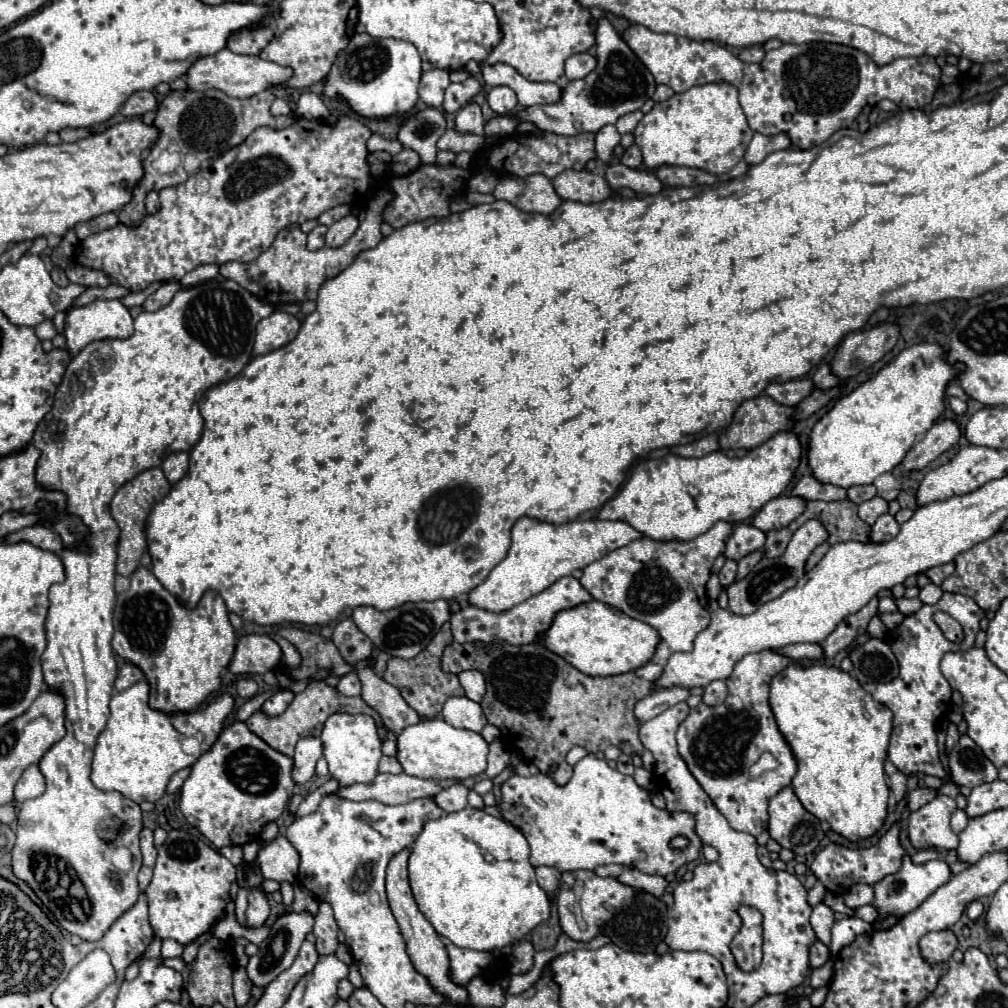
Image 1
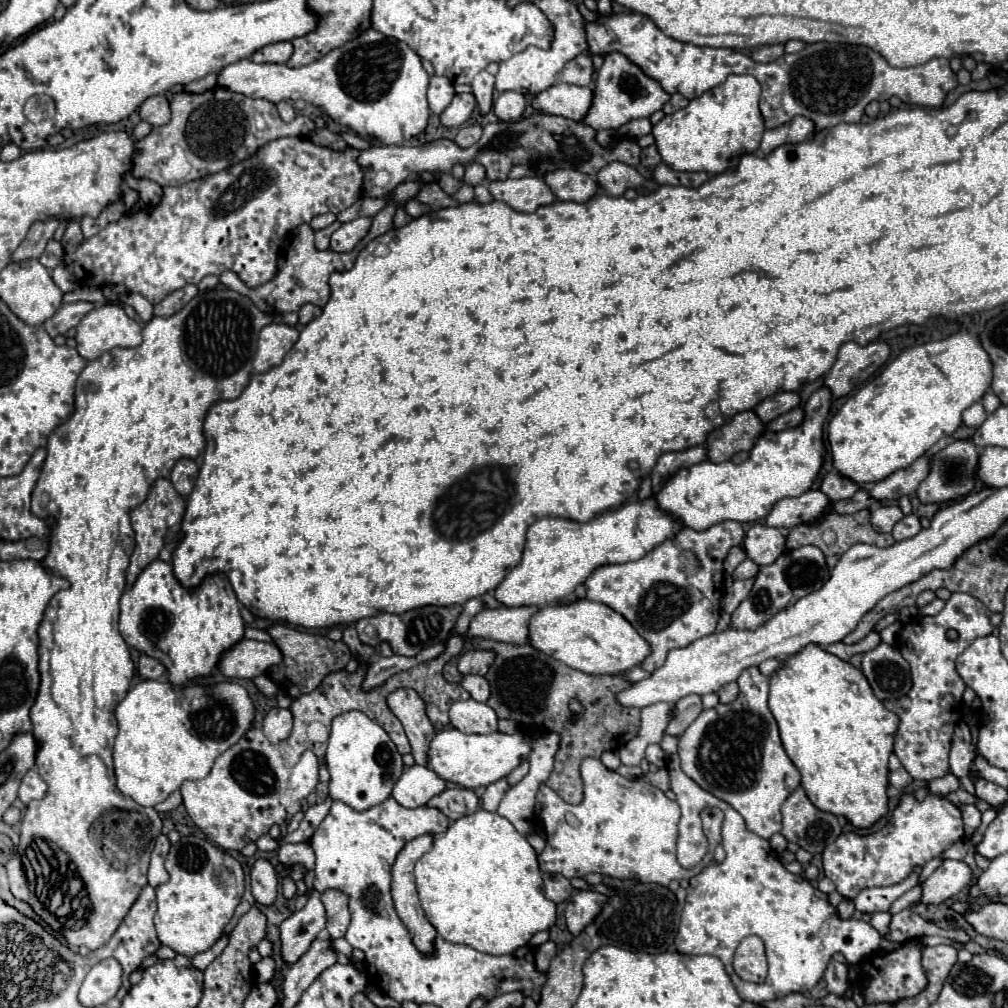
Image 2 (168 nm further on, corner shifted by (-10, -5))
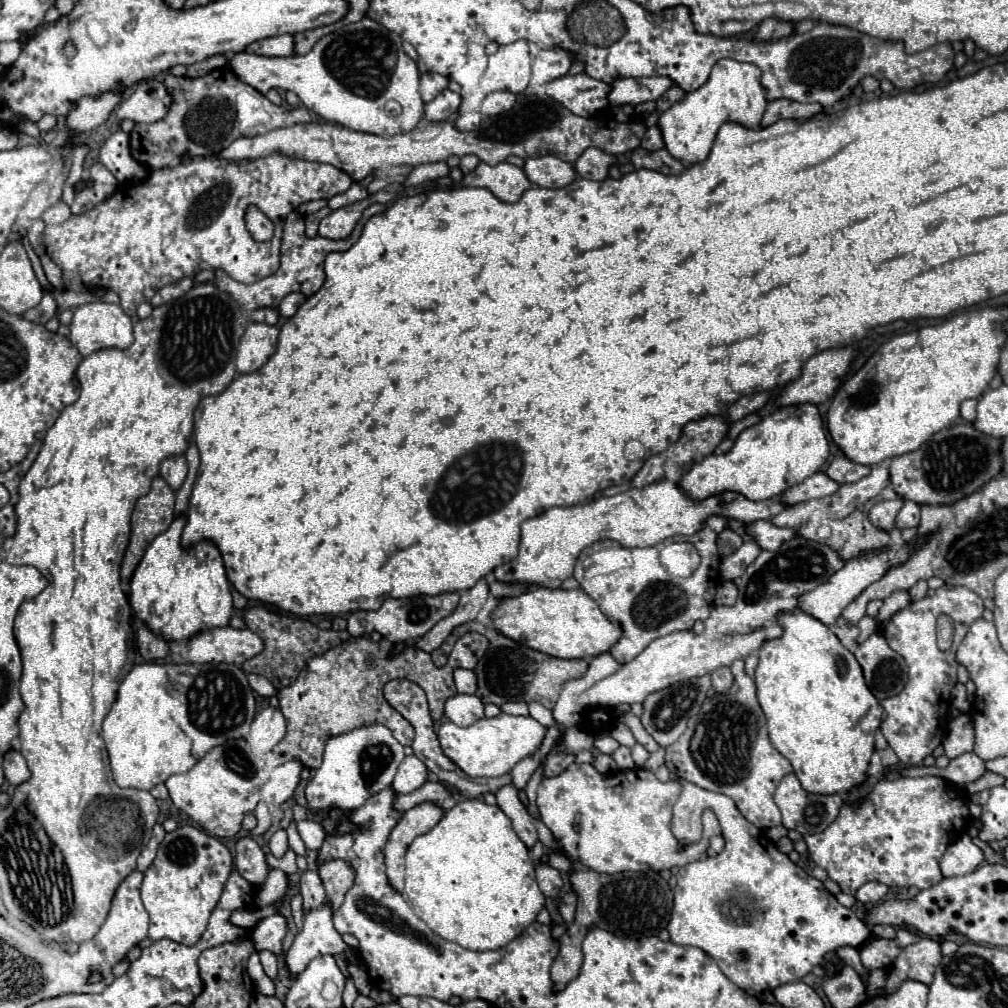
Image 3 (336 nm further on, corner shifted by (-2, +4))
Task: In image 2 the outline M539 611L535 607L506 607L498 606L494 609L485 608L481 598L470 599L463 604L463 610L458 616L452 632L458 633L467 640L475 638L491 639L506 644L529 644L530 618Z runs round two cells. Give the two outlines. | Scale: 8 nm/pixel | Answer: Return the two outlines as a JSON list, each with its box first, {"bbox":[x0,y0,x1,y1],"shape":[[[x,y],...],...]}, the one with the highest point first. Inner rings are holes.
[{"bbox":[452,598,485,637],"shape":[[[481,598],[470,599],[463,604],[463,610],[460,612],[460,616],[458,616],[458,620],[452,632],[458,633],[464,637],[472,618],[474,618],[477,613],[480,613],[482,609],[485,609],[485,605],[483,605]]]},{"bbox":[464,606,537,644],"shape":[[[537,606],[482,609],[472,618],[464,639],[483,638],[506,644],[529,644],[530,618],[537,611]]]}]

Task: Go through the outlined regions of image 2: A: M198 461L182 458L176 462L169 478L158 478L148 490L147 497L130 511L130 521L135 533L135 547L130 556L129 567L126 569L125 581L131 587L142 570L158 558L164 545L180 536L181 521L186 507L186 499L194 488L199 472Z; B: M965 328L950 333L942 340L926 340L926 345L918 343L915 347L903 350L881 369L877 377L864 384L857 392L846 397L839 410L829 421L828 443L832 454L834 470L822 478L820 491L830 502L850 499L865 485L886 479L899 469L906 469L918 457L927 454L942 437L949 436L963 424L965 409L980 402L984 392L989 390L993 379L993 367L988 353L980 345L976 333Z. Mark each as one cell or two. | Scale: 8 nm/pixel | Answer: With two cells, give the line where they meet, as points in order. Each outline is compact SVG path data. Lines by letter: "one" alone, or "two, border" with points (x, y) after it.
A: two, border (169, 478), (173, 487), (185, 499)
B: two, border (834, 470), (848, 478), (862, 486)

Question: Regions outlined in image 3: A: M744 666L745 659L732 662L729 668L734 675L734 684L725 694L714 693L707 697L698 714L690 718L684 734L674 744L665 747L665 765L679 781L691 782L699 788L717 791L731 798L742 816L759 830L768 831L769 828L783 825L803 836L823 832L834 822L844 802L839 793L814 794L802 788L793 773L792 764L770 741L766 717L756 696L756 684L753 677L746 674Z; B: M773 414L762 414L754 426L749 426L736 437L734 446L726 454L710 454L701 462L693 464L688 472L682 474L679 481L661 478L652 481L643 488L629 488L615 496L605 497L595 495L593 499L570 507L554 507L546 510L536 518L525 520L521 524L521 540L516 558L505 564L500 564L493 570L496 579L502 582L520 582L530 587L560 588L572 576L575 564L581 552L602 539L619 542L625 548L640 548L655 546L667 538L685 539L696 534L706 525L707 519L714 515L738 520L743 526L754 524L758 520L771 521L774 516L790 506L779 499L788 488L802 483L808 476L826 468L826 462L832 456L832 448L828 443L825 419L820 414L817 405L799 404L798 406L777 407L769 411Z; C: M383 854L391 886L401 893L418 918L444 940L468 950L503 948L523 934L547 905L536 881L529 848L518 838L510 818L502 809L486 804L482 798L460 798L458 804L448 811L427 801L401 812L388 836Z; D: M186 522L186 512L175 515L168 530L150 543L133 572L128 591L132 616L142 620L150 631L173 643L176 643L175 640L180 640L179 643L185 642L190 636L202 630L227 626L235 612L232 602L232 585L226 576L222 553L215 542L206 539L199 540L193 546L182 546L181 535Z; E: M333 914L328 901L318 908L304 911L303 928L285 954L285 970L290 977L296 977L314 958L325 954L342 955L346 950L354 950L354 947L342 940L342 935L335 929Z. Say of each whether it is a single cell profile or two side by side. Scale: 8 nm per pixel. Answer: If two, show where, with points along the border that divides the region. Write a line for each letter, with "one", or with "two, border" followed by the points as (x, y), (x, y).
A: two, border (792, 773), (788, 773), (777, 784), (773, 793), (773, 801), (779, 809), (782, 824)
B: two, border (679, 481), (679, 485), (694, 499), (726, 490), (738, 491), (754, 500), (778, 497)
C: two, border (445, 811), (430, 829), (418, 835), (407, 846), (401, 893)
D: one
E: one

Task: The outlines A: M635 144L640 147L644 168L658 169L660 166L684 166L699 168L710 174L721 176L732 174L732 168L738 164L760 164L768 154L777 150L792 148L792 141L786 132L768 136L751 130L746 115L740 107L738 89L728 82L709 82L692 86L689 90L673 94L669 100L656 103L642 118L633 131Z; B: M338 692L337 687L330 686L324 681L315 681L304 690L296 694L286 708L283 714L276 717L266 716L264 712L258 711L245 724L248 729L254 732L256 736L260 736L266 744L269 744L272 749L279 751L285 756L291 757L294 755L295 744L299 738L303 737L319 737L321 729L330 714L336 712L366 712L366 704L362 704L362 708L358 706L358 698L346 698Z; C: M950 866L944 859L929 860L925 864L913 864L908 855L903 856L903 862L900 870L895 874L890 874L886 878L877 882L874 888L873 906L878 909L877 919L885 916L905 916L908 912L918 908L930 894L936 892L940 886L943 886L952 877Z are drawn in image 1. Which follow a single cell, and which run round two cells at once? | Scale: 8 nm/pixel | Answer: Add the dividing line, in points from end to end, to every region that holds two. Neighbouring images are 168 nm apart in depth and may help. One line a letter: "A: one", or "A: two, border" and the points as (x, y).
A: two, border (755, 133), (747, 144), (742, 158), (743, 161)
B: one
C: one

